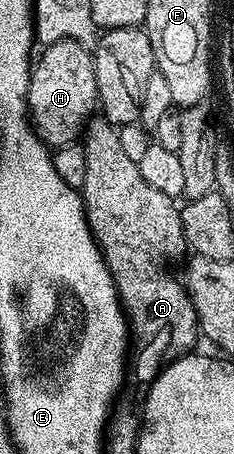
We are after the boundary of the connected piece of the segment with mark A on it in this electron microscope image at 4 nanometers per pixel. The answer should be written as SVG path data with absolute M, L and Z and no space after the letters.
M106 117L92 118L87 124L81 139L87 154L81 194L91 233L115 276L119 298L134 324L135 375L143 385L149 385L171 360L194 348L191 346L201 339L201 332L186 286L163 272L167 259L188 250L180 208L175 207L172 196L153 189L141 177L136 156L127 152L119 131Z

